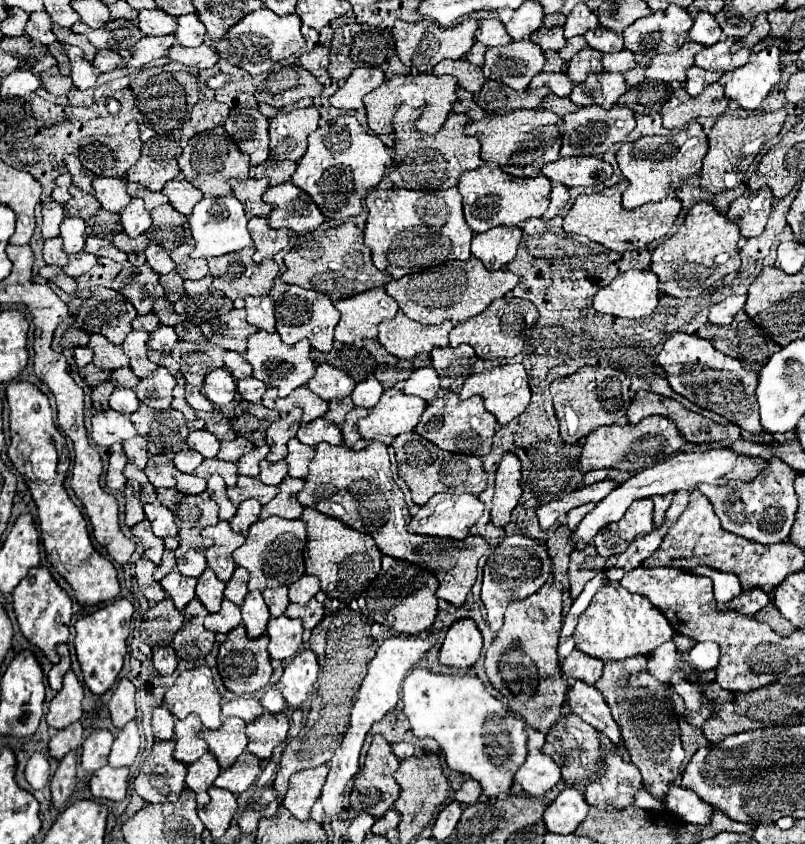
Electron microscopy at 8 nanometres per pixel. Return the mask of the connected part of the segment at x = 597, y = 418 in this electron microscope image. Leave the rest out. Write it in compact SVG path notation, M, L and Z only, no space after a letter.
M584 366L578 372L550 384L554 410L560 422L560 436L566 444L576 444L600 426L616 424L630 406L630 380L618 368Z

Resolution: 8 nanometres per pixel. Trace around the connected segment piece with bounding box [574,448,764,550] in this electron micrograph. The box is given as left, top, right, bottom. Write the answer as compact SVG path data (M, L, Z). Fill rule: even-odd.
M712 448L710 452L696 452L696 454L686 454L686 452L678 452L676 456L648 468L642 470L638 474L634 474L632 478L628 478L624 484L620 484L616 490L612 490L604 500L600 500L596 504L596 508L592 512L586 514L586 518L578 524L576 532L574 532L574 542L576 548L582 550L584 546L588 546L592 542L592 538L596 536L596 532L600 528L604 528L610 522L618 522L624 512L628 510L628 506L638 500L638 498L650 498L654 494L668 494L668 492L678 492L678 490L688 490L692 492L696 484L706 482L706 484L714 484L714 486L722 486L728 480L752 480L756 478L756 474L762 470L764 460L762 458L754 458L754 456L746 456L746 454L736 454L730 452L728 448Z

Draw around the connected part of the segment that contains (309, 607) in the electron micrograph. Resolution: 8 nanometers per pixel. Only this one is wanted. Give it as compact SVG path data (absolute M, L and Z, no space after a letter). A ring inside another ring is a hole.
M312 598L308 604L288 604L286 612L288 618L300 618L304 622L304 628L312 630L324 616L324 604L320 604L316 598Z

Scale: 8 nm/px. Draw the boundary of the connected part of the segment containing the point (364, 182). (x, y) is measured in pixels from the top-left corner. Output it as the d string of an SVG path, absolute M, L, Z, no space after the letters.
M344 114L320 124L308 136L308 150L298 160L292 182L312 196L326 218L344 220L362 214L364 198L382 180L388 162L390 150L384 142L376 134L366 132L354 116Z

